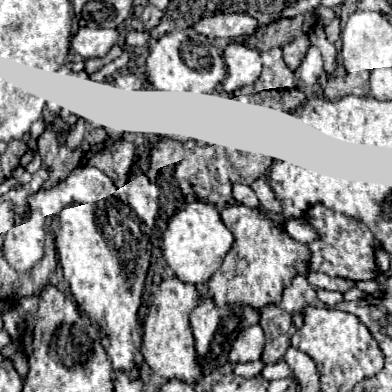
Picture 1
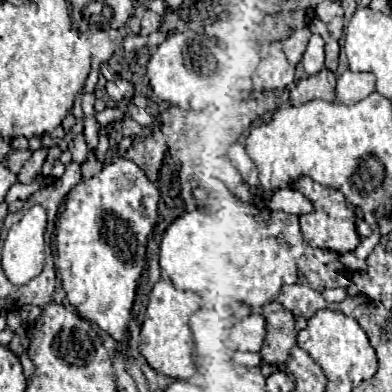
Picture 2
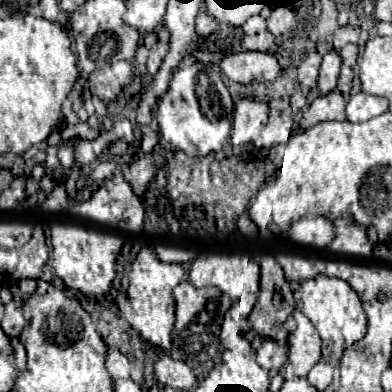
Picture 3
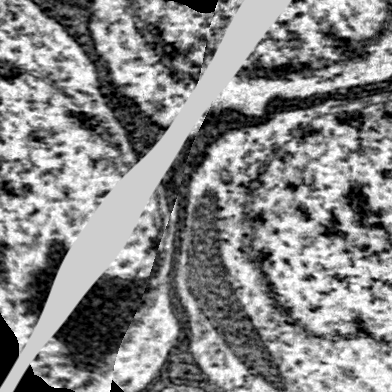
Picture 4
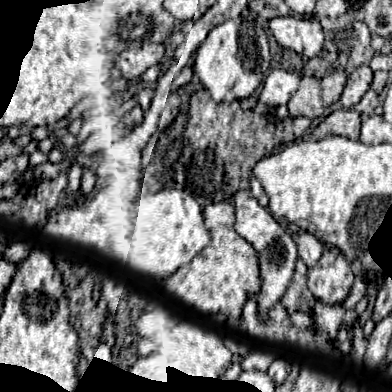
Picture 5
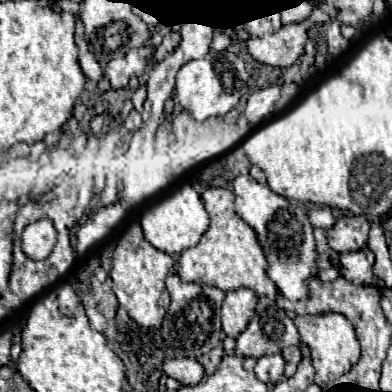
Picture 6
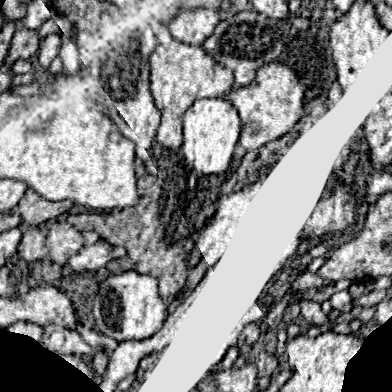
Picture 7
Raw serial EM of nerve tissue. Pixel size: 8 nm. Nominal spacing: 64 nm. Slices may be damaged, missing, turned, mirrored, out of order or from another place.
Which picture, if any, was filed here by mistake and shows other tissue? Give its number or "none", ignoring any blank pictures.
4

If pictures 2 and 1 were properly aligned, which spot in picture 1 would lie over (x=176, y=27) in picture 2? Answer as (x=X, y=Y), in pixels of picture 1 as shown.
(x=176, y=21)

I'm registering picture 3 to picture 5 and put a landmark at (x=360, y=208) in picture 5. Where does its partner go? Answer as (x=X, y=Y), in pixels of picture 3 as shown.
(x=363, y=178)

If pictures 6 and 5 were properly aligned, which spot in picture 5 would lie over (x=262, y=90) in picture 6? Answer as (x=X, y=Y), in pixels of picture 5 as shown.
(x=282, y=76)

